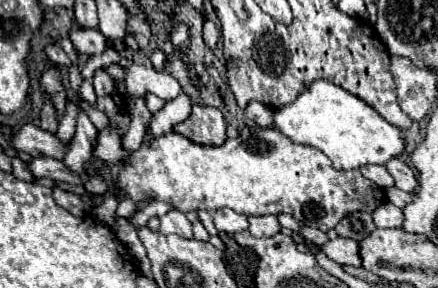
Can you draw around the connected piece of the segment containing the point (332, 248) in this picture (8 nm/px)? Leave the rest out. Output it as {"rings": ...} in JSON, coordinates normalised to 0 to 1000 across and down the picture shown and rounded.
{"rings":[[[772,823],[763,837],[749,837],[740,858],[744,885],[776,913],[776,920],[804,920],[804,927],[826,927],[826,906],[822,906],[822,851],[804,830],[785,830],[785,823]]]}

